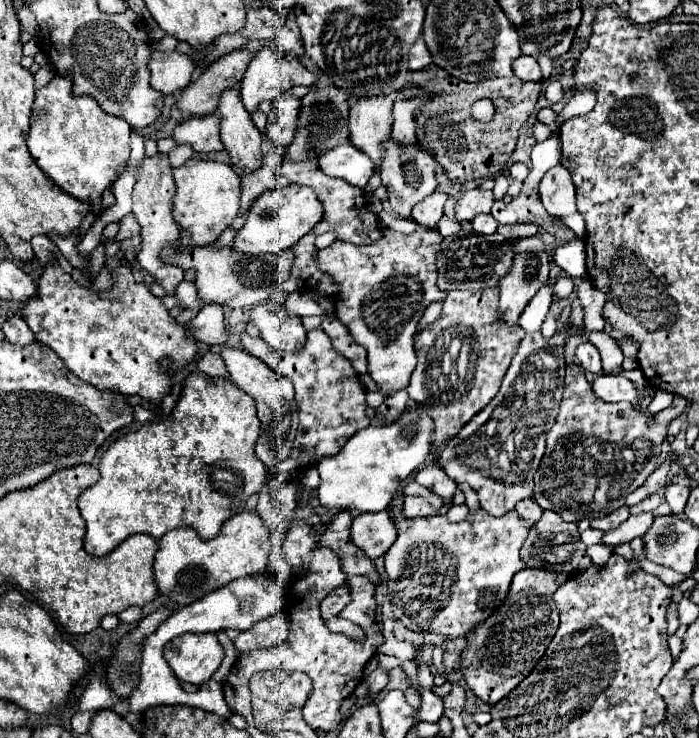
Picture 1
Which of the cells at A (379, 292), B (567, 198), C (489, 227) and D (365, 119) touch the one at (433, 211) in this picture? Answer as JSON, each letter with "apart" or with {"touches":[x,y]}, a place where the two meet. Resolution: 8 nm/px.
{"A":{"touches":[426,229]},"B":"apart","C":"apart","D":"apart"}

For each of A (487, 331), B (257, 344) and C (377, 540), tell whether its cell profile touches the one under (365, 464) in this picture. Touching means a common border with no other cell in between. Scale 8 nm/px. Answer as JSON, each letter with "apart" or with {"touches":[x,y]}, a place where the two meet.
{"A":{"touches":[432,421]},"B":{"touches":[343,445]},"C":{"touches":[371,512]}}

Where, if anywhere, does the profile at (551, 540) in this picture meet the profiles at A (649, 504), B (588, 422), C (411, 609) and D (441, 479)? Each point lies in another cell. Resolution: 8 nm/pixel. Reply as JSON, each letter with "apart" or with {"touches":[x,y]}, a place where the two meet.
{"A":"apart","B":{"touches":[561,516]},"C":{"touches":[521,547]},"D":"apart"}

